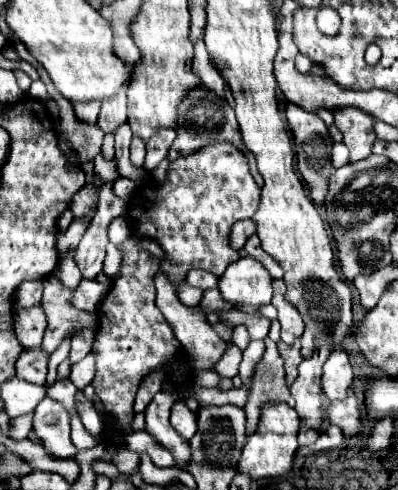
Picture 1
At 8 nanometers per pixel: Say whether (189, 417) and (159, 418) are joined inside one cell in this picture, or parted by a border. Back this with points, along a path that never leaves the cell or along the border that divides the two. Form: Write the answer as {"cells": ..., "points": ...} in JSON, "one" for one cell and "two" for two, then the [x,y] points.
{"cells":"two","points":[[179,396],[178,401],[171,408],[170,423],[179,433],[179,436],[188,441]]}

